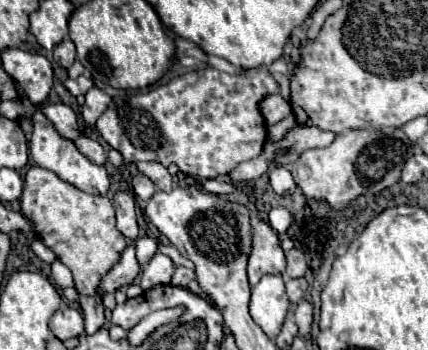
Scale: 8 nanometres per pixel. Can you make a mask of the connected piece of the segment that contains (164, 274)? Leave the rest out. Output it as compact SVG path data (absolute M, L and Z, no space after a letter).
M157 252L151 258L151 262L145 266L145 270L143 270L141 278L139 278L139 286L143 290L149 290L149 288L155 288L159 284L169 284L171 276L173 276L173 270L175 270L175 266L173 266L171 258Z

